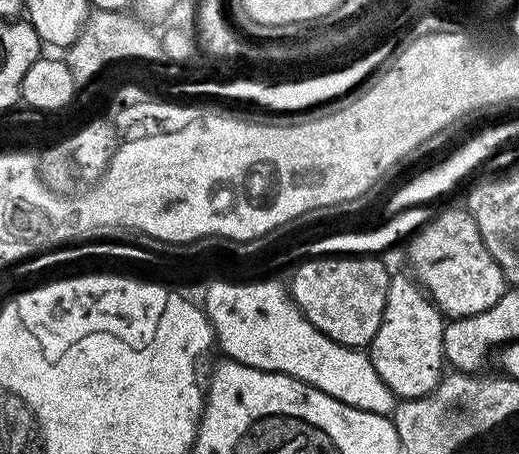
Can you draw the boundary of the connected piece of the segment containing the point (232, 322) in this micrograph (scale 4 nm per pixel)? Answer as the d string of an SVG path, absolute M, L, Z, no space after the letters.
M216 282L211 287L211 296L208 296L208 308L211 308L212 317L208 321L212 324L215 343L224 351L223 355L230 360L237 360L251 368L263 372L281 372L309 384L311 388L322 390L330 394L330 398L338 398L338 402L346 402L358 410L367 412L391 413L394 407L392 391L385 386L382 378L372 365L371 355L359 348L347 348L319 332L302 314L296 304L289 303L284 292L274 286L274 282Z

